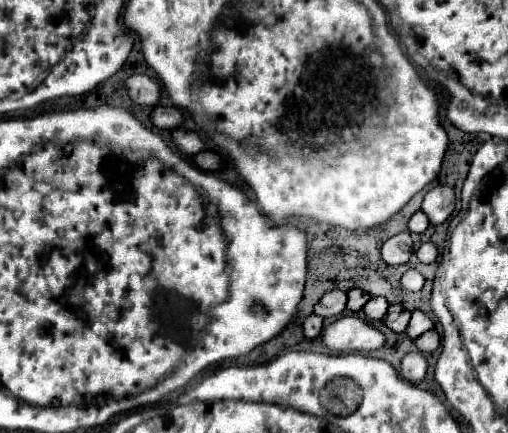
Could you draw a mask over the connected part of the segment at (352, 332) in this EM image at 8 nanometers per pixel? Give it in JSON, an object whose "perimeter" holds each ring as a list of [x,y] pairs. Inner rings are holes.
{"perimeter":[[[348,314],[332,322],[324,330],[322,340],[334,352],[372,352],[386,344],[384,334],[356,314]]]}

